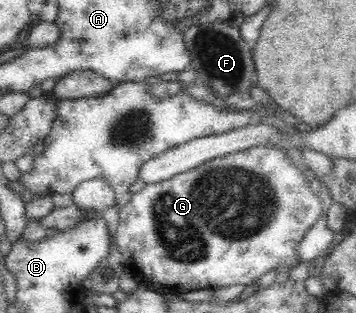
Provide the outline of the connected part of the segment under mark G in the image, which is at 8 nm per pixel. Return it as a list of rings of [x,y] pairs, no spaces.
[[[253,146],[247,150],[239,150],[233,154],[212,158],[195,169],[187,170],[175,175],[167,181],[145,185],[140,191],[130,195],[129,202],[118,210],[119,220],[114,232],[114,243],[122,255],[121,269],[131,273],[135,280],[143,287],[153,288],[158,293],[177,292],[184,293],[189,290],[212,289],[233,285],[247,285],[266,272],[277,270],[281,267],[294,267],[303,262],[298,255],[299,242],[303,235],[312,228],[317,219],[322,216],[322,202],[310,187],[306,176],[295,166],[289,155],[279,149],[279,146],[266,147]]]

